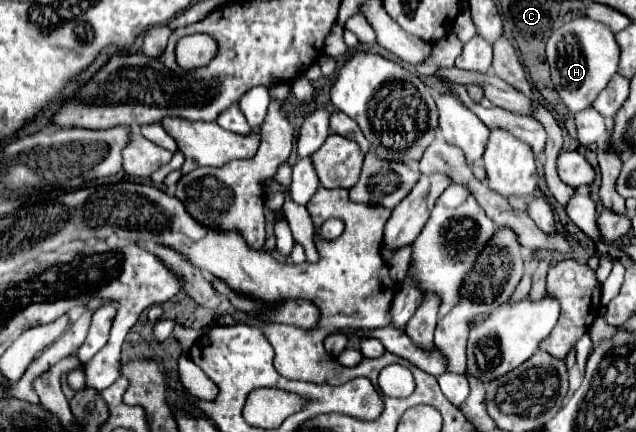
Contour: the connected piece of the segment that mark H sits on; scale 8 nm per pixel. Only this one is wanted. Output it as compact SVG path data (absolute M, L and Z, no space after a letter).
M578 17L552 33L546 43L546 59L550 63L554 87L570 111L578 113L592 105L598 93L618 71L618 53L618 43L608 25L592 21L590 17Z

